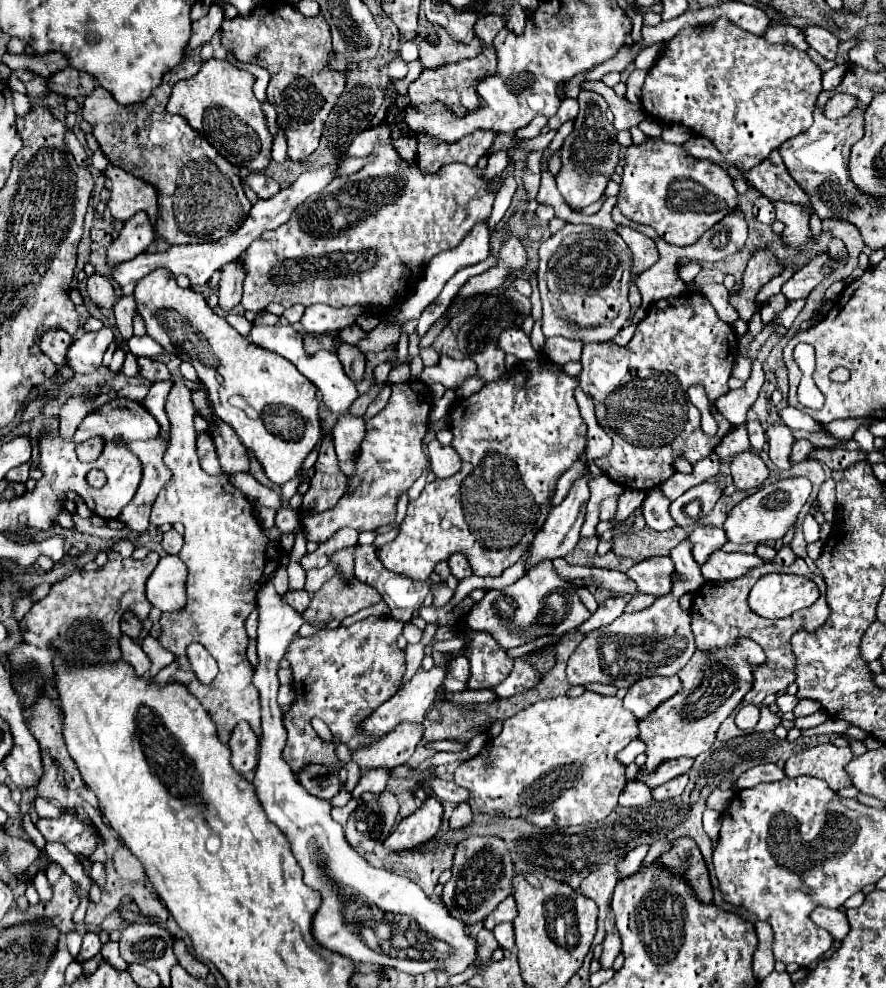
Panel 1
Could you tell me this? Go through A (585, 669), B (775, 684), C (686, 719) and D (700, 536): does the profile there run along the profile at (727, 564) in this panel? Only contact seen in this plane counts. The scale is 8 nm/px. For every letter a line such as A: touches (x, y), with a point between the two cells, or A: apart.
A: touches (701, 573)
B: touches (736, 577)
C: apart
D: touches (709, 556)

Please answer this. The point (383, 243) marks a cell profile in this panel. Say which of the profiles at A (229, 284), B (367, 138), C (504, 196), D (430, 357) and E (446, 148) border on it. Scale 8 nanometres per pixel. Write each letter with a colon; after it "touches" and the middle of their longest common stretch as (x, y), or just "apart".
A: touches (243, 278)
B: touches (381, 142)
C: touches (492, 206)
D: apart
E: touches (442, 167)

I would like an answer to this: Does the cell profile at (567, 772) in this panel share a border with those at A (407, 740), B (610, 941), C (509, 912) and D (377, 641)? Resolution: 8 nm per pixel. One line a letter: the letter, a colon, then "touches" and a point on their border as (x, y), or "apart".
A: apart
B: apart
C: apart
D: apart

